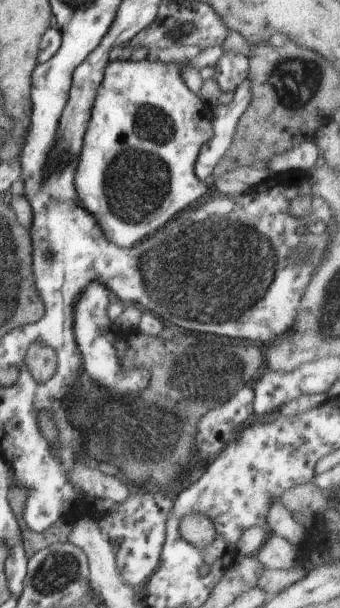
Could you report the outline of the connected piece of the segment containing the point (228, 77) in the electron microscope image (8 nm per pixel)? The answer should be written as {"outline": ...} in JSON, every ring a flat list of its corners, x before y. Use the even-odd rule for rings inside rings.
{"outline":[[224,52,222,58,218,58,214,70,213,78,221,93,234,92,234,89,248,79,249,60,240,53]]}

